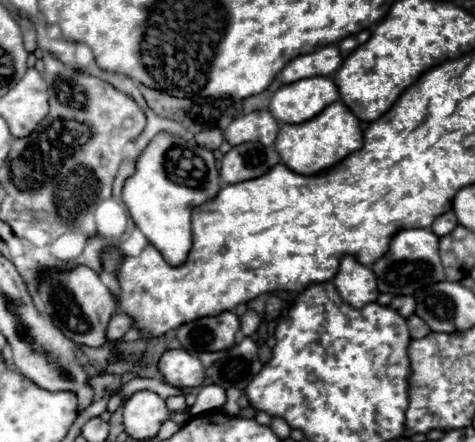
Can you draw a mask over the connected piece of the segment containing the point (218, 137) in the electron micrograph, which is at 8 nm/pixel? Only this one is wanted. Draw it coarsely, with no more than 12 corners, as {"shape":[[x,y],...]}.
{"shape":[[220,128],[198,132],[202,148],[216,150],[224,142]]}

